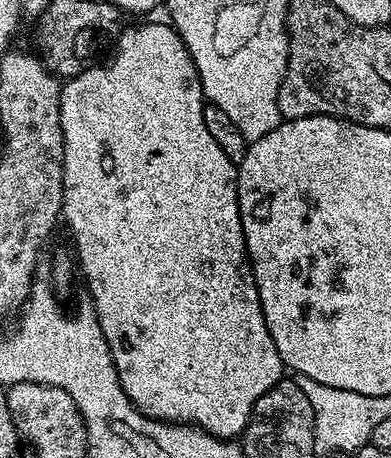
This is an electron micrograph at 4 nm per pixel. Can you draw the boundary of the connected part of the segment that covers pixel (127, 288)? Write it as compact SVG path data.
M168 21L145 22L142 26L126 25L115 43L117 55L106 66L93 64L68 79L61 88L59 116L63 124L63 204L60 217L69 225L73 242L77 245L75 262L79 274L89 285L88 297L97 314L99 328L107 340L119 384L129 401L145 415L159 422L188 424L214 434L216 438L236 439L244 435L255 408L255 400L266 394L283 376L283 363L267 332L267 320L259 300L257 285L253 279L253 268L249 265L249 254L245 250L245 233L237 203L237 166L215 144L207 124L203 124L203 112L207 105L201 90L199 72L183 44L183 40Z

